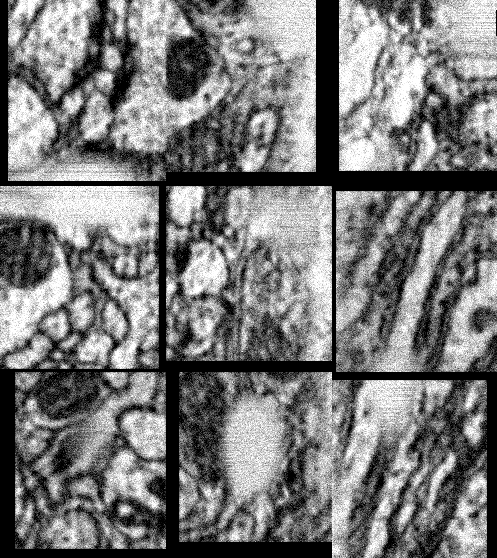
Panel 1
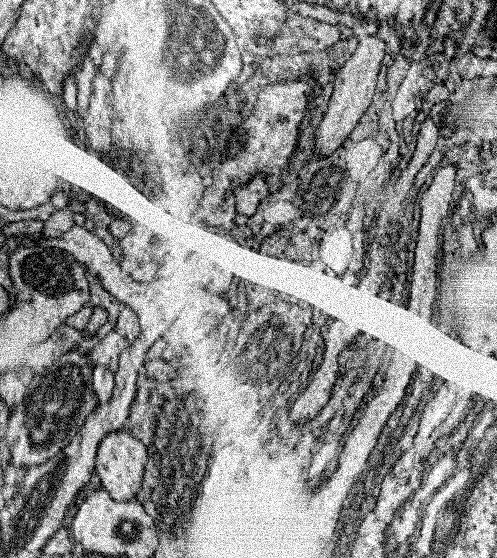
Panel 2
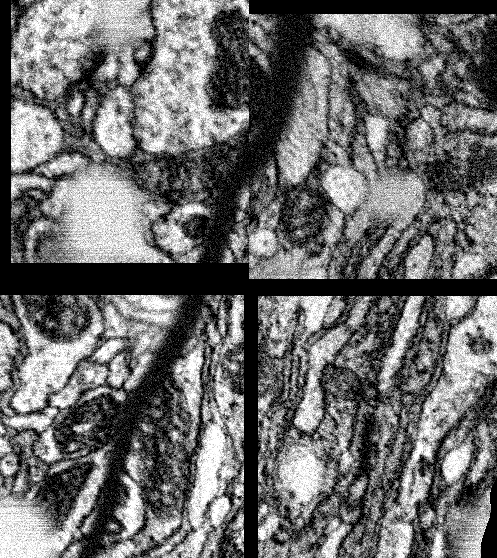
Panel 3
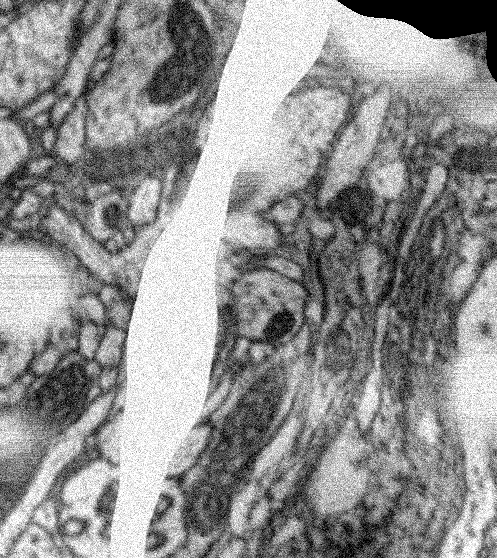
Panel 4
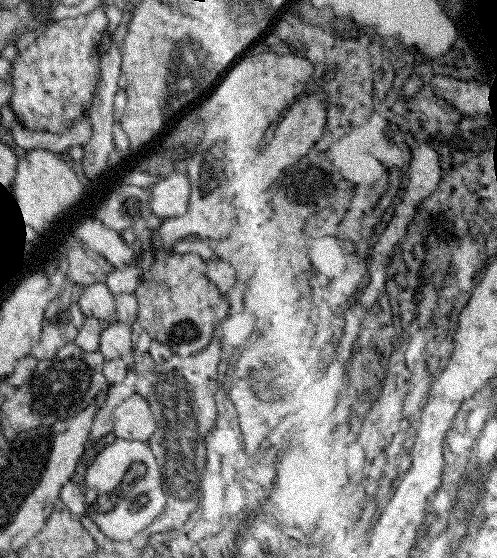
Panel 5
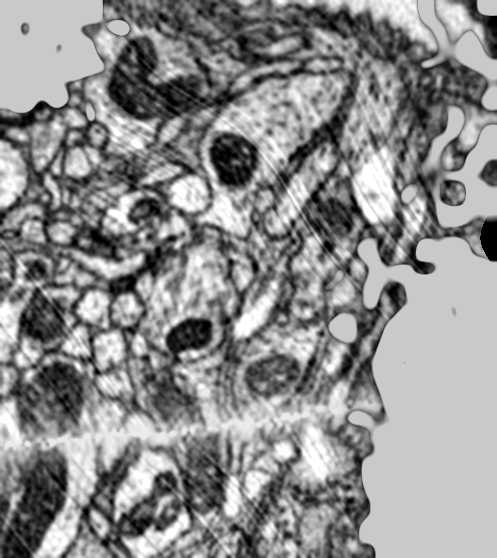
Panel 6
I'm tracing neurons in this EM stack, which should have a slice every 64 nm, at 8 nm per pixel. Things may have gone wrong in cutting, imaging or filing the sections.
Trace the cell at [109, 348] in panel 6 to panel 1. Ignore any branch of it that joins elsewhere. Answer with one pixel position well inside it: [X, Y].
[94, 350]

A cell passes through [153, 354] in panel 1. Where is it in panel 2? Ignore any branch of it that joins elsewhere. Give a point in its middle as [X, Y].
[159, 371]

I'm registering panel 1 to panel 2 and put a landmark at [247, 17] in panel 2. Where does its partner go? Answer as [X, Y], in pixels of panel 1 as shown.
[238, 36]

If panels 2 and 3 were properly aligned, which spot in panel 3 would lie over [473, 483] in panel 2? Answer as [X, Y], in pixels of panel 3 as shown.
[483, 479]

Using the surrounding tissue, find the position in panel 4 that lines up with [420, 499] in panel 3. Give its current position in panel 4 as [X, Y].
[484, 513]

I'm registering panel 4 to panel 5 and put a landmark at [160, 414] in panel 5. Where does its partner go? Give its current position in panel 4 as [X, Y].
[225, 440]

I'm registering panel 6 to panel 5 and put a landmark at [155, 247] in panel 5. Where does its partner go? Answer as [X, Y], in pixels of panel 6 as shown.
[173, 238]

